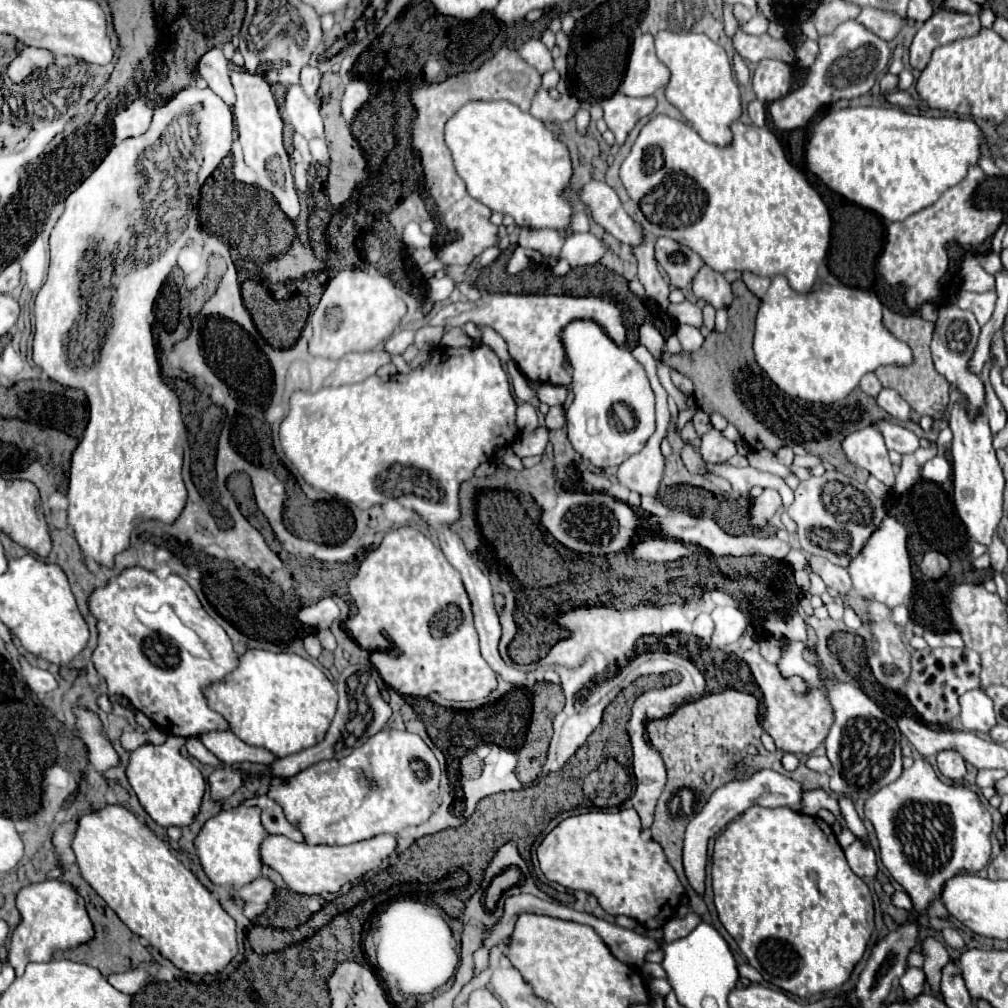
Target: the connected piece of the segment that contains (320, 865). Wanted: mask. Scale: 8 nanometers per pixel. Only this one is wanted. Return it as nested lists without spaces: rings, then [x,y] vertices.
[[[379,834],[349,846],[309,846],[297,844],[285,836],[269,836],[261,846],[263,864],[277,870],[287,886],[297,894],[323,894],[323,892],[339,892],[345,884],[357,884],[365,878],[365,874],[379,868],[383,862],[395,854],[397,836]]]

